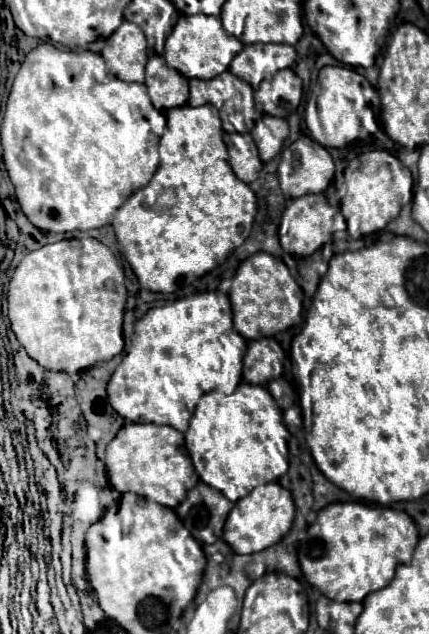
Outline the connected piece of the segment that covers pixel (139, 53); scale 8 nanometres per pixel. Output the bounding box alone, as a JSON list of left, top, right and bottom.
[100,21,148,84]

